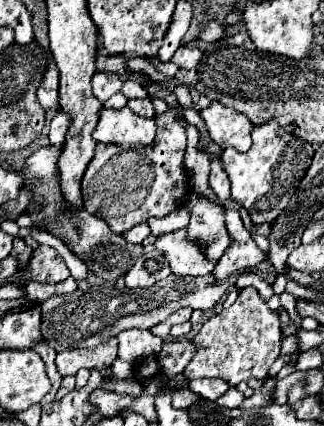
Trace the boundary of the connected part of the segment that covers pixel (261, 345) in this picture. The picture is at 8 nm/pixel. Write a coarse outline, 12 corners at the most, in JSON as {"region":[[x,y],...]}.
{"region":[[255,288],[191,338],[189,380],[265,380],[279,316]]}

